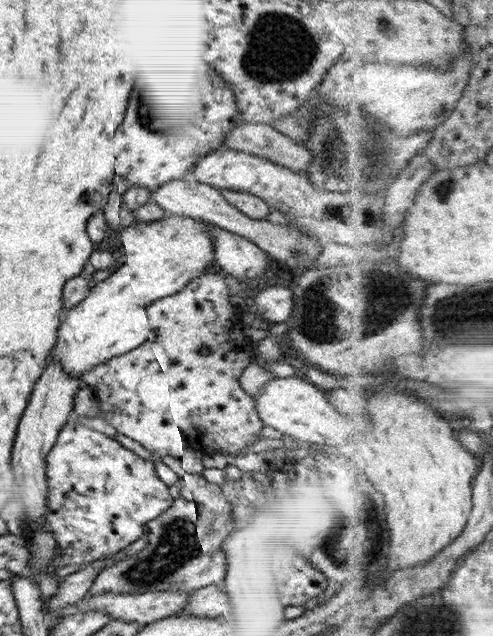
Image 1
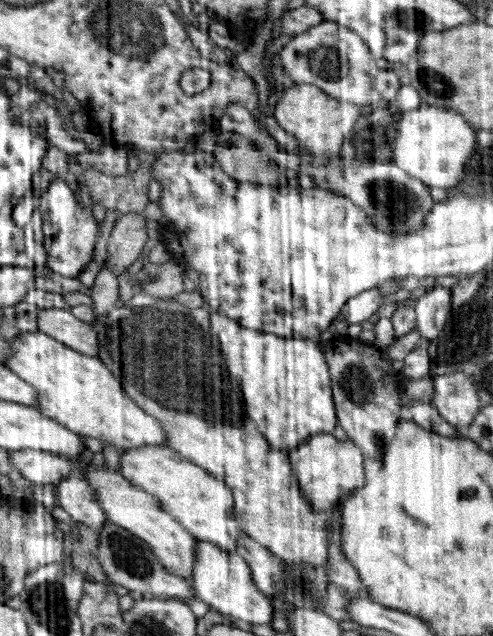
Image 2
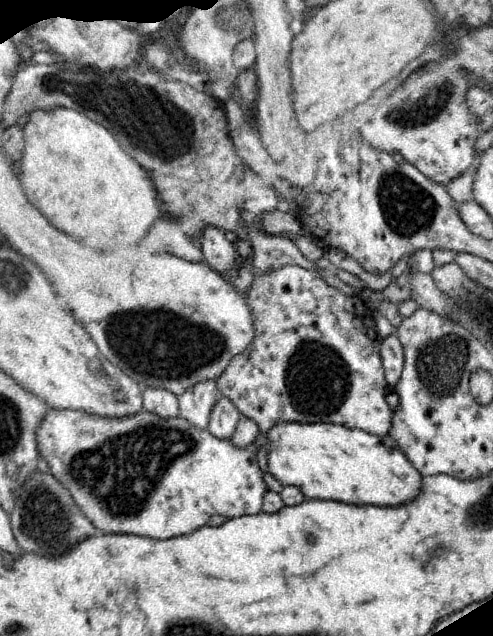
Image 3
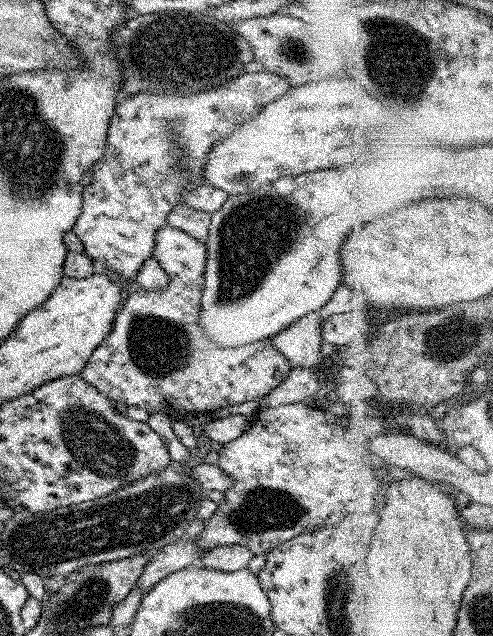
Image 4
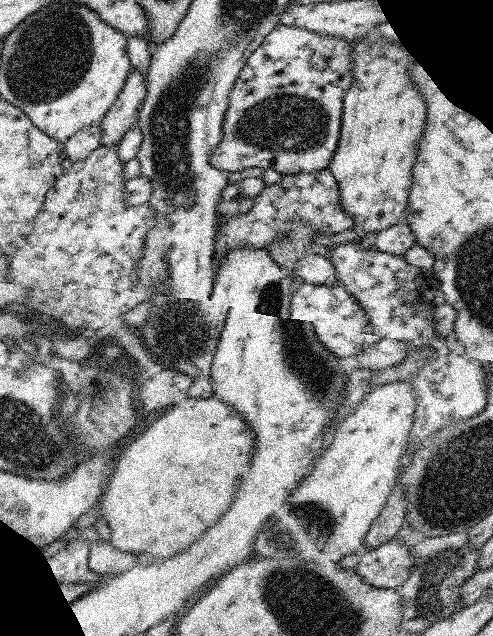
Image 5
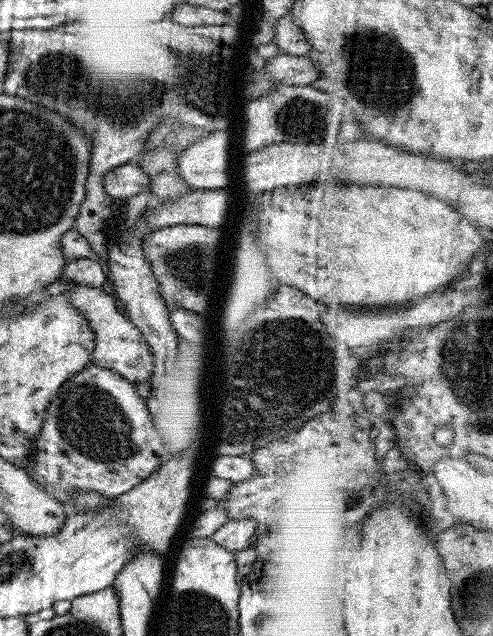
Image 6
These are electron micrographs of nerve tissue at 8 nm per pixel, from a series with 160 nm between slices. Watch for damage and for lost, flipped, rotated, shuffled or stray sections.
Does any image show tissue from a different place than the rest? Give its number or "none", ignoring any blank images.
2

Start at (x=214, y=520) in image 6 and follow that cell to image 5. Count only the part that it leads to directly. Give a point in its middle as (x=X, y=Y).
(x=119, y=119)

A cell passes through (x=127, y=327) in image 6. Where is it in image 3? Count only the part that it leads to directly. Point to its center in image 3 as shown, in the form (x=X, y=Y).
(x=316, y=357)

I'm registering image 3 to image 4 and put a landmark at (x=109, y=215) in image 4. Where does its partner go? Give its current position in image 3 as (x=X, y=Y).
(x=229, y=489)

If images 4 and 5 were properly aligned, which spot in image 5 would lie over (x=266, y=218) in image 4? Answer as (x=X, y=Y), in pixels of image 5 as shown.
(x=310, y=407)

